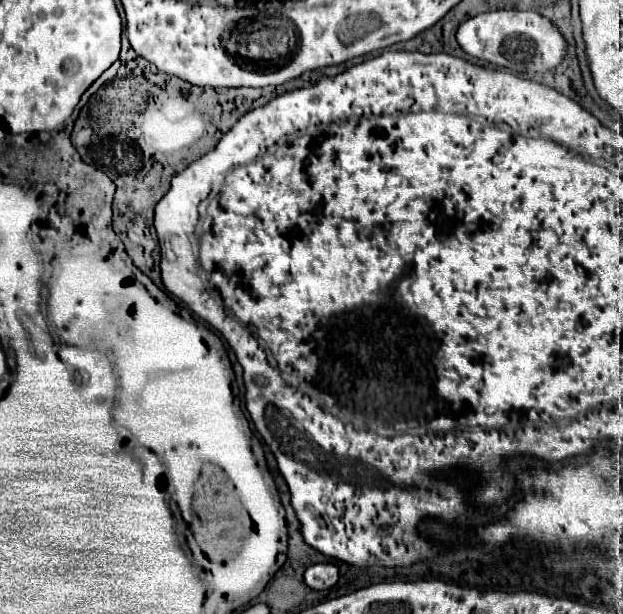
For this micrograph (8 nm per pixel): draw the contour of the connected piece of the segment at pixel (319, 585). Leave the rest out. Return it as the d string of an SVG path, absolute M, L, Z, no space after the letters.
M317 563L305 571L305 583L311 589L329 589L337 583L339 569L335 563Z

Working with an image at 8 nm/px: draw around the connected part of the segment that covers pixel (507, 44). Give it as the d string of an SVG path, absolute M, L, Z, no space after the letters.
M499 9L479 13L463 21L457 29L457 41L461 49L477 59L483 59L497 67L525 65L527 73L551 71L563 63L567 55L567 41L551 19L539 15L537 11L519 9Z

